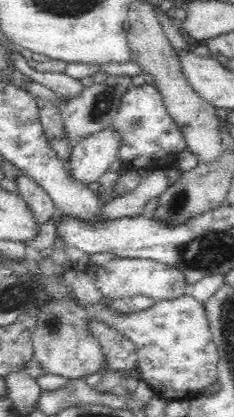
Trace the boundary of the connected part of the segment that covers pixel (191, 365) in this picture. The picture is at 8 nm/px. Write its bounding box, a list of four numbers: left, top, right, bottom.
[83,293,218,401]

